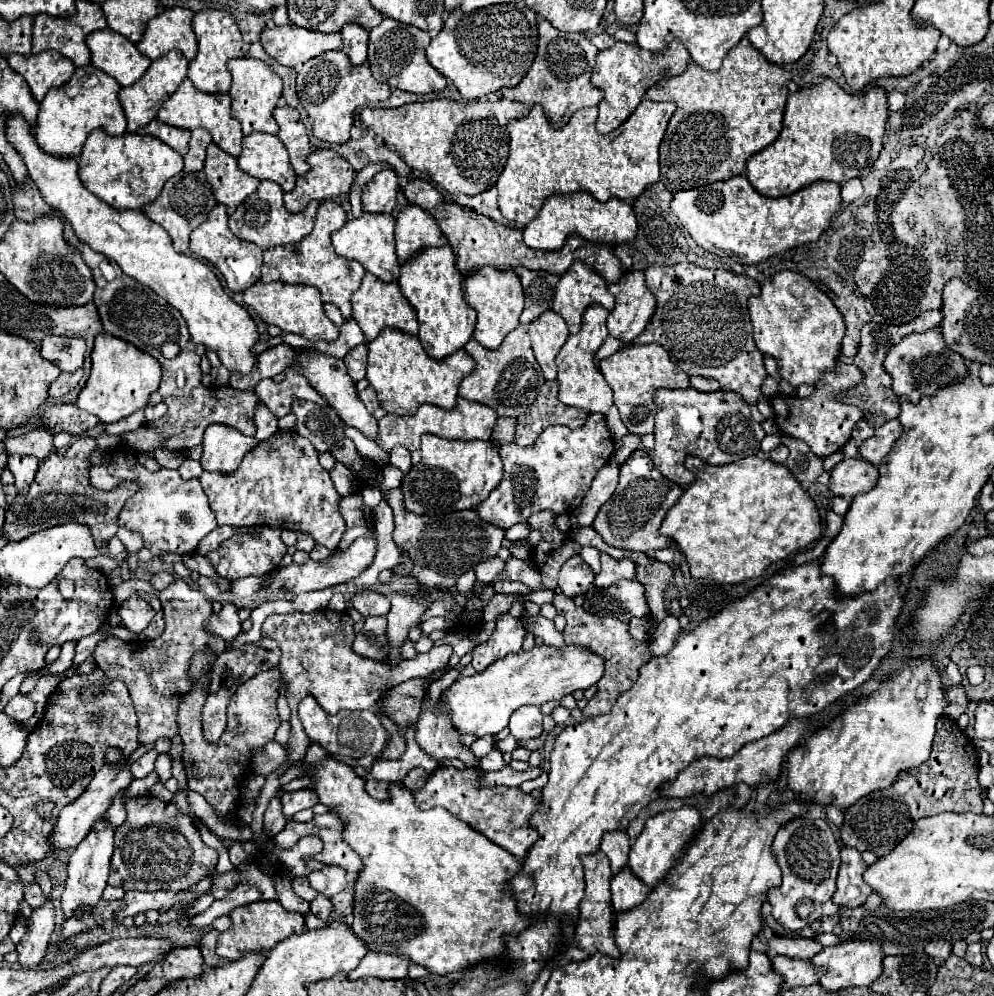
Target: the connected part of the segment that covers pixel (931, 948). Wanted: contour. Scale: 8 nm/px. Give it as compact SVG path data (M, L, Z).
M935 940L931 944L927 944L925 952L935 960L935 962L943 962L951 956L951 944L947 940Z

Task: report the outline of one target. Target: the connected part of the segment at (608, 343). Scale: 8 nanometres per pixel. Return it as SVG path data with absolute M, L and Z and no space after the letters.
M608 336L608 338L605 340L601 348L597 351L597 354L595 355L595 365L599 367L599 362L601 359L606 358L623 348L625 344L621 342L620 340Z

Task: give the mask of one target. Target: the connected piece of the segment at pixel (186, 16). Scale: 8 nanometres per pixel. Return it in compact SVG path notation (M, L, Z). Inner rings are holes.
M167 8L151 20L143 40L137 44L139 52L151 60L163 56L169 50L181 50L187 60L197 56L197 38L191 28L195 12L187 8Z

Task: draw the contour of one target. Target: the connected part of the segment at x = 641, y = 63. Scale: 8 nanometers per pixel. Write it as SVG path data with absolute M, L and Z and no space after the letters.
M673 40L663 52L647 52L637 44L615 42L611 48L601 50L595 58L595 72L591 76L593 84L603 90L603 100L599 102L599 116L597 116L597 130L601 134L609 134L617 126L621 126L631 112L639 106L645 98L645 92L651 84L667 78L683 74L689 64L689 52L683 48L679 40Z

